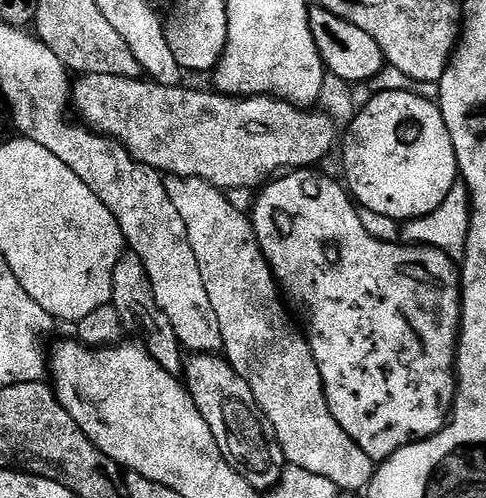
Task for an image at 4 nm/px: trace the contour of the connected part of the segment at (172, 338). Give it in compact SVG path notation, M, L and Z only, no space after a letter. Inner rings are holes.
M132 252L124 253L117 260L115 270L112 272L112 301L111 303L119 310L126 327L133 330L137 328L142 332L144 347L153 358L168 372L177 374L183 368L183 352L166 315L159 310L155 302L154 292L151 290L150 280L146 276L142 260Z

